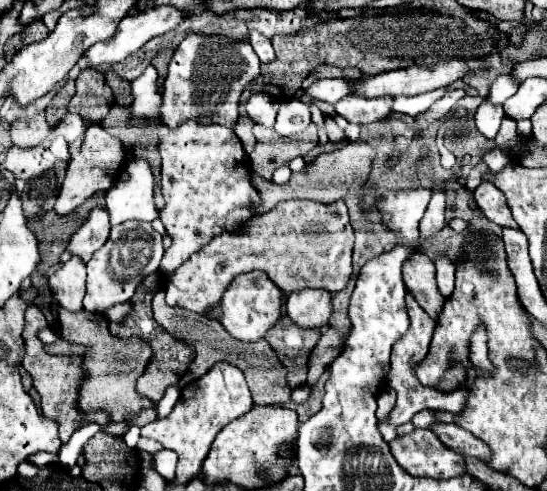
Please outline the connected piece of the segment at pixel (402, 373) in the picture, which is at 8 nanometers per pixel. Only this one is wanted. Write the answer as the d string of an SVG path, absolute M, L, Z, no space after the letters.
M407 295L407 313L411 317L411 327L409 327L407 335L393 345L393 353L391 353L391 371L389 371L387 381L391 387L399 387L399 397L397 397L395 409L391 411L389 419L385 423L379 423L379 431L385 441L393 441L397 437L395 427L411 421L411 417L415 413L419 413L423 409L445 409L445 411L457 413L463 409L463 405L465 405L463 401L467 397L465 393L459 393L459 389L455 389L455 393L439 393L437 389L429 389L419 383L419 379L415 375L415 367L419 367L419 361L423 361L423 357L427 355L435 321L431 321L431 317L417 305L417 301L411 295Z

